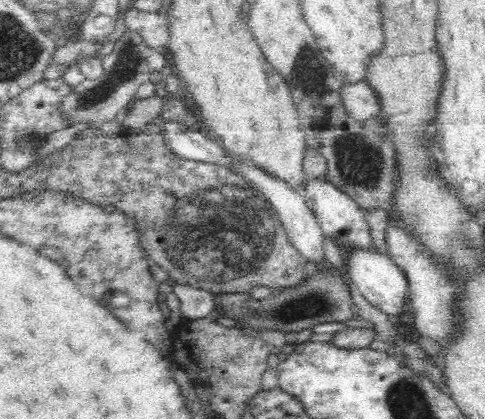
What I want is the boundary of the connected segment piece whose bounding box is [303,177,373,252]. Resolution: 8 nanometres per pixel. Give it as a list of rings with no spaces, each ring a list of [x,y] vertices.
[[[324,177],[318,180],[305,180],[303,193],[306,204],[314,213],[323,235],[331,238],[342,252],[348,252],[351,248],[372,249],[373,240],[363,210],[356,201],[342,192],[342,189],[336,188]]]

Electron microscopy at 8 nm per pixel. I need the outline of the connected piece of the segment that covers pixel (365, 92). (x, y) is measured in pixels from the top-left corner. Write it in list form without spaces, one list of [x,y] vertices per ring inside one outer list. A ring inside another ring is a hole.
[[[365,81],[344,84],[341,88],[341,98],[348,117],[356,121],[364,122],[380,114],[380,99]]]

